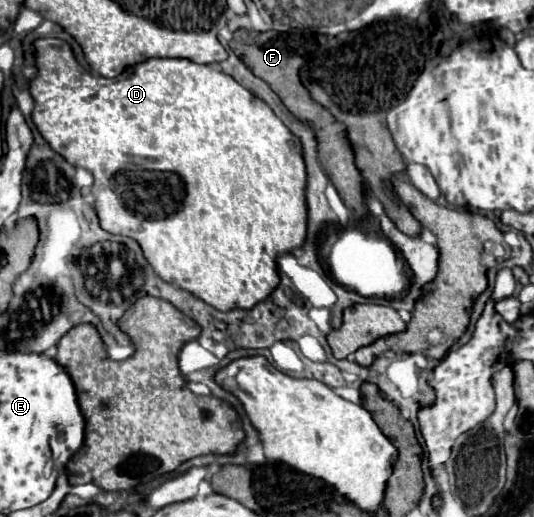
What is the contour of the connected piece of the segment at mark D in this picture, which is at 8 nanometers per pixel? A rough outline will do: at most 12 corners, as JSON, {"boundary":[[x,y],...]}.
{"boundary":[[35,43],[99,225],[219,311],[307,235],[299,139],[227,73]]}

